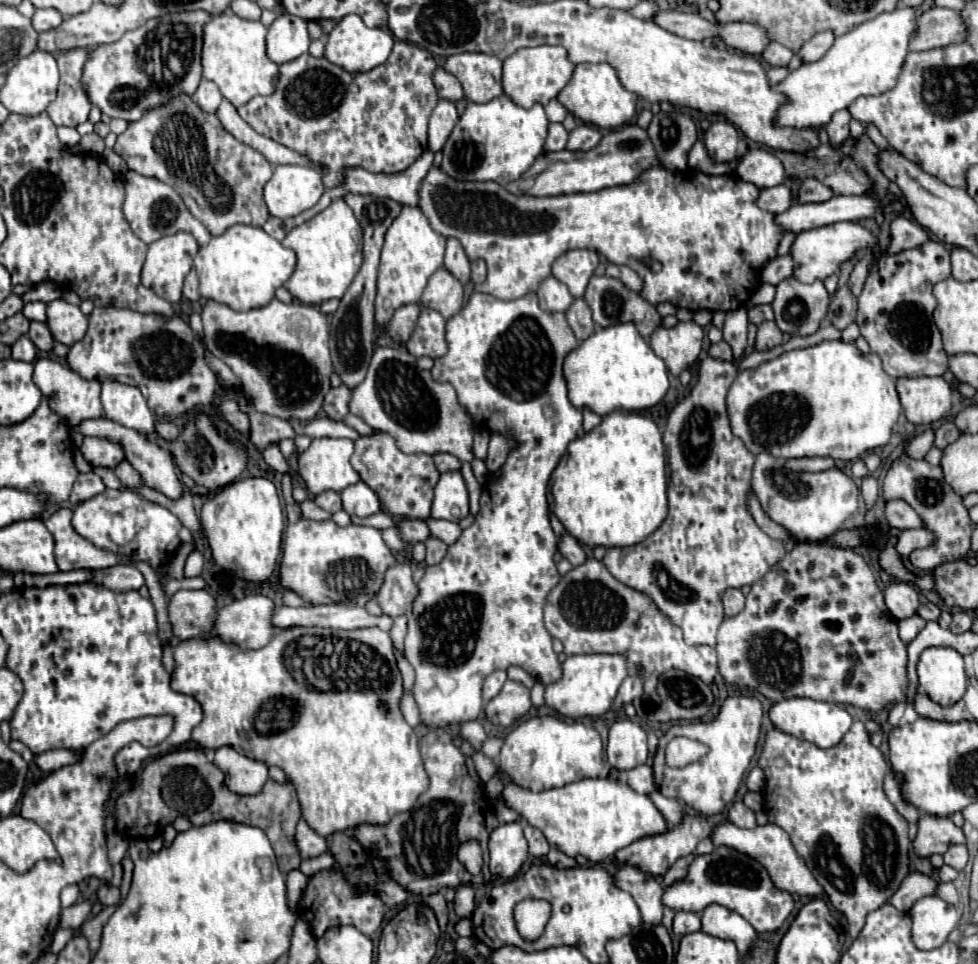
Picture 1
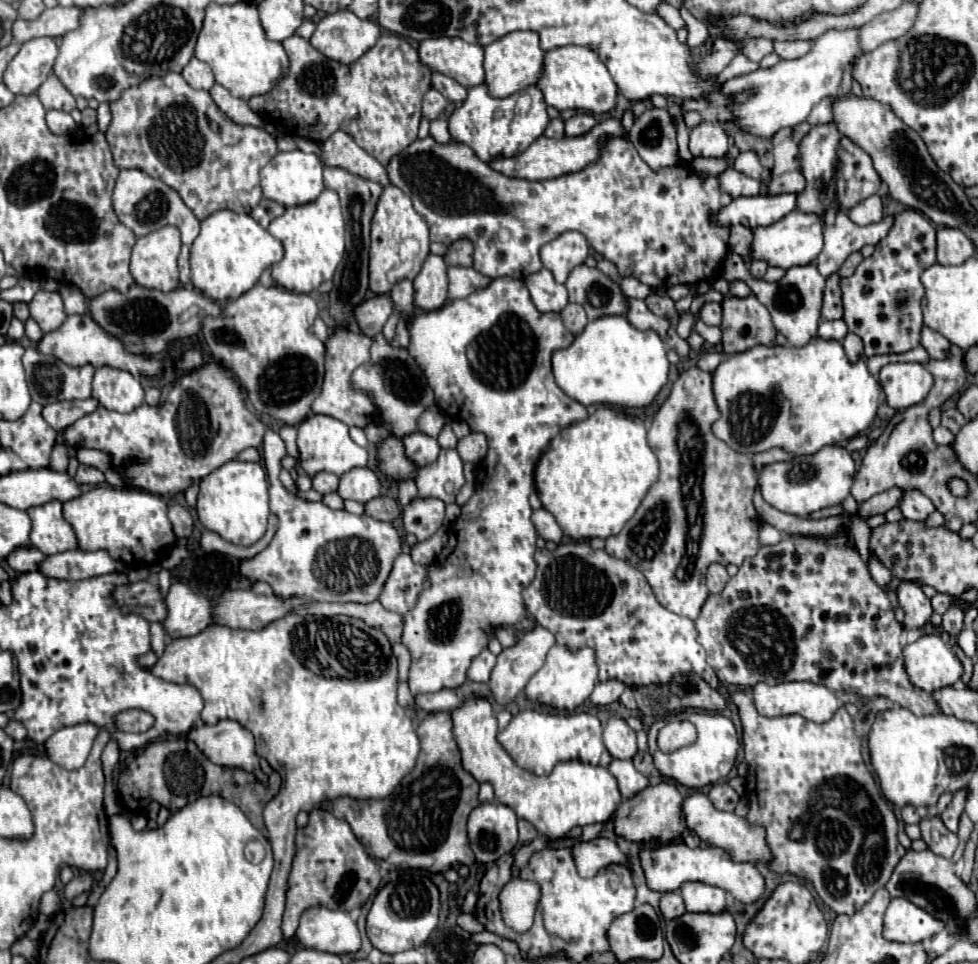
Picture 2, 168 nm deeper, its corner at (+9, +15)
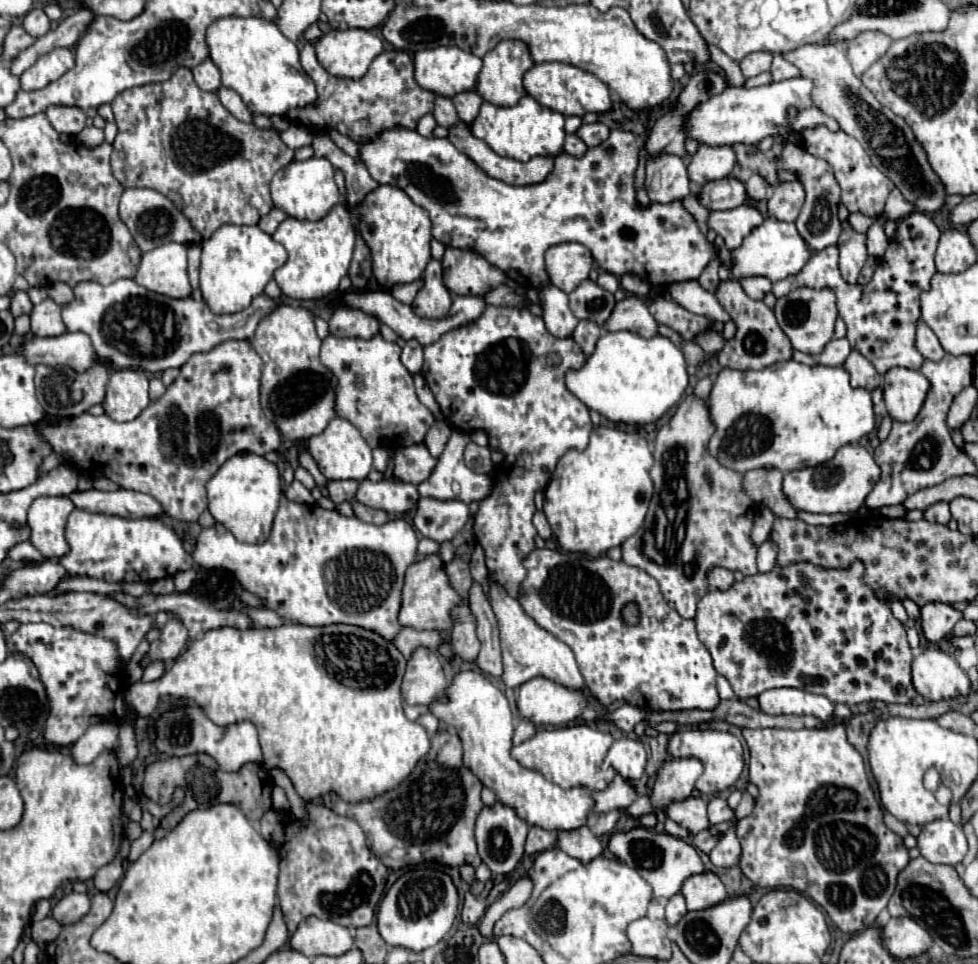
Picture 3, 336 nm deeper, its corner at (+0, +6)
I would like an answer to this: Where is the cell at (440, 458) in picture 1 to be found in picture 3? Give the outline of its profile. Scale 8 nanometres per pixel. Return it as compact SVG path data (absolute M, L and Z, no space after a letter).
M424 444L398 448L394 460L396 460L394 476L398 476L400 482L408 482L414 486L424 482L432 474L434 466L438 464L438 460L428 452Z

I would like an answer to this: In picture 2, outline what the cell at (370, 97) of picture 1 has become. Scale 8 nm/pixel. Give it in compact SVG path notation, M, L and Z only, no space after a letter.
M383 33L377 45L351 65L327 59L299 35L285 39L283 47L291 61L289 73L271 93L249 99L249 107L267 123L315 143L323 143L341 129L383 165L417 139L421 99L431 89L431 69L421 65L417 49L413 49L407 39Z

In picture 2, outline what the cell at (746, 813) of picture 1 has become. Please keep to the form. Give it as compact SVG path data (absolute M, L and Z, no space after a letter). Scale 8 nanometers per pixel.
M727 783L713 785L707 797L711 799L713 807L715 809L721 809L721 811L735 811L735 805L739 801L739 795Z

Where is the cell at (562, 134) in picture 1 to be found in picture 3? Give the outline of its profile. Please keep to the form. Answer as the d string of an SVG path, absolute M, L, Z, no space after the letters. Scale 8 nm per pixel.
M568 134L566 140L564 140L564 148L562 150L566 154L570 154L570 156L582 156L586 152L586 144L576 134Z

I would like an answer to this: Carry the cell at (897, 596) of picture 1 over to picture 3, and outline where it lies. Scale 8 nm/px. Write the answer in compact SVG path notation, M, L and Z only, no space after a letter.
M928 602L920 608L922 632L928 642L940 642L946 632L954 628L954 624L962 618L960 610L954 610L950 604Z

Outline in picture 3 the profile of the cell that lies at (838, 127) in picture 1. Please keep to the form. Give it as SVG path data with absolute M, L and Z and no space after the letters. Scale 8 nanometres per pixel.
M788 144L784 148L780 162L784 164L784 168L788 172L792 172L800 180L800 184L806 190L806 202L796 220L796 228L802 234L802 238L806 238L806 242L810 242L812 250L822 250L830 244L836 244L838 236L840 236L840 220L838 220L840 186L838 186L832 166L824 158L812 156L810 152L806 152L804 148L798 148L796 144Z

